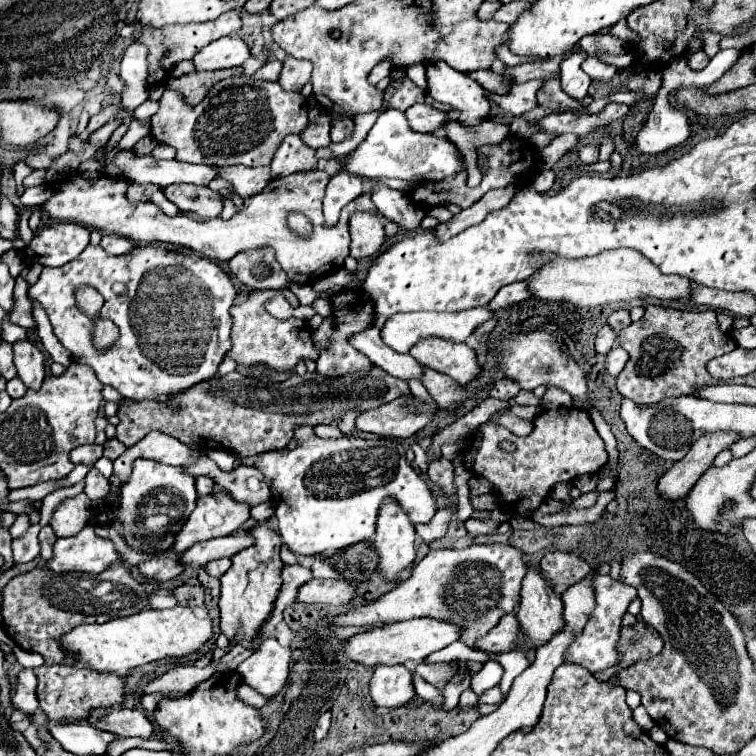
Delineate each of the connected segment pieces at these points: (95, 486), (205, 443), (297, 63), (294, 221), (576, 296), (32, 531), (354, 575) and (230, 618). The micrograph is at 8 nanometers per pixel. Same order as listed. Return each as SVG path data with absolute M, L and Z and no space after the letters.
M93 467L85 477L84 493L93 501L104 498L110 492L110 481Z
M372 366L364 374L348 374L348 378L324 378L316 370L306 374L290 372L284 382L264 384L258 378L230 372L226 376L214 376L202 380L182 392L170 394L168 402L158 400L130 400L122 398L118 404L120 424L116 426L118 440L124 446L132 446L144 438L148 430L160 430L172 434L186 446L200 446L202 450L234 450L240 458L254 456L258 452L284 448L298 426L338 424L346 412L370 410L392 402L400 394L408 392L408 384L390 376L380 366Z
M276 48L272 52L272 58L284 62L284 70L280 74L280 84L282 88L290 90L290 88L304 88L306 82L310 80L312 74L312 60L298 60L298 58L290 58L290 54L282 48Z
M290 212L286 220L288 220L288 228L296 236L300 236L300 238L310 238L312 236L312 222L302 212Z
M628 248L604 250L596 256L584 256L584 258L562 258L558 254L548 256L548 260L542 262L542 266L528 276L526 284L528 284L528 292L540 300L556 300L556 302L566 300L584 308L630 302L630 300L638 300L640 296L678 300L678 298L686 298L690 292L688 278L662 274L644 256Z
M39 523L31 525L24 536L20 536L12 542L12 554L14 554L16 564L30 562L30 560L34 560L34 556L39 554L38 534L41 528L42 526Z
M370 542L352 544L336 554L330 554L334 562L334 570L346 578L350 586L366 580L370 574L378 570L378 554Z
M274 518L256 522L250 528L250 538L254 540L252 546L236 552L232 556L232 566L230 570L220 578L220 630L226 634L228 640L234 638L234 634L238 636L236 642L250 646L254 634L258 632L258 628L262 626L262 622L270 616L272 612L272 604L276 600L278 588L282 584L280 578L280 568L282 568L282 560L280 560L280 534L276 528L272 528L270 524L274 522Z

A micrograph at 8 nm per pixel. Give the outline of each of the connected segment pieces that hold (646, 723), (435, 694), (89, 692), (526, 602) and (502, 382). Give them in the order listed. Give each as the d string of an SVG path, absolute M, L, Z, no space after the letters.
M638 706L638 708L634 710L634 720L636 720L636 724L638 724L642 730L646 730L646 732L654 726L652 718L648 718L648 714L646 714L646 710L644 710L642 706Z
M415 673L413 674L413 682L416 694L420 695L425 701L430 702L432 706L442 704L442 700L444 700L444 692L442 692L440 688L428 684L428 682Z
M40 666L36 668L38 674L38 698L40 708L50 720L86 720L88 714L98 708L110 708L114 704L120 704L124 700L124 684L120 674L98 674L94 670L84 670L80 666Z
M528 568L522 580L522 600L518 610L518 620L524 632L524 642L518 644L520 650L530 650L548 642L562 624L562 600L552 590L544 572Z
M500 378L494 382L494 388L490 392L492 398L500 398L500 400L514 400L516 394L520 392L520 384L516 380L510 380L510 378Z

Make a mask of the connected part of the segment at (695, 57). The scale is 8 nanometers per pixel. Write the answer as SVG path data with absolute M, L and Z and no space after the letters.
M698 50L698 52L690 54L690 56L686 56L686 62L688 62L688 66L690 66L692 70L702 70L702 68L706 68L706 64L710 62L710 58L704 54L704 50Z

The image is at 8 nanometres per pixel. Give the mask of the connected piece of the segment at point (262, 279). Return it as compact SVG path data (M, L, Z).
M270 246L236 254L228 264L230 264L230 274L250 288L260 288L260 290L288 288L290 280L284 274L282 266L278 264L276 254Z

